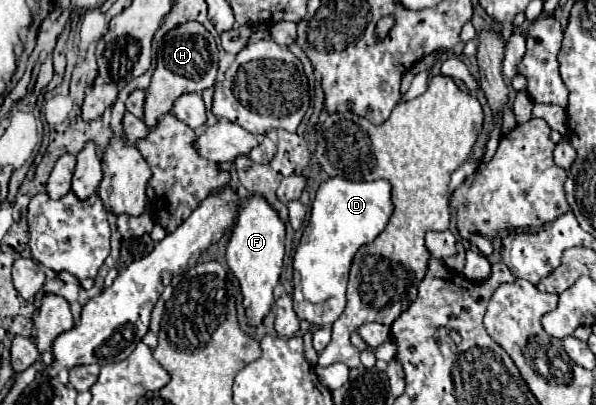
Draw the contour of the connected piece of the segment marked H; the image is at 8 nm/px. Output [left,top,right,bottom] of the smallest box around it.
[144,21,218,127]

